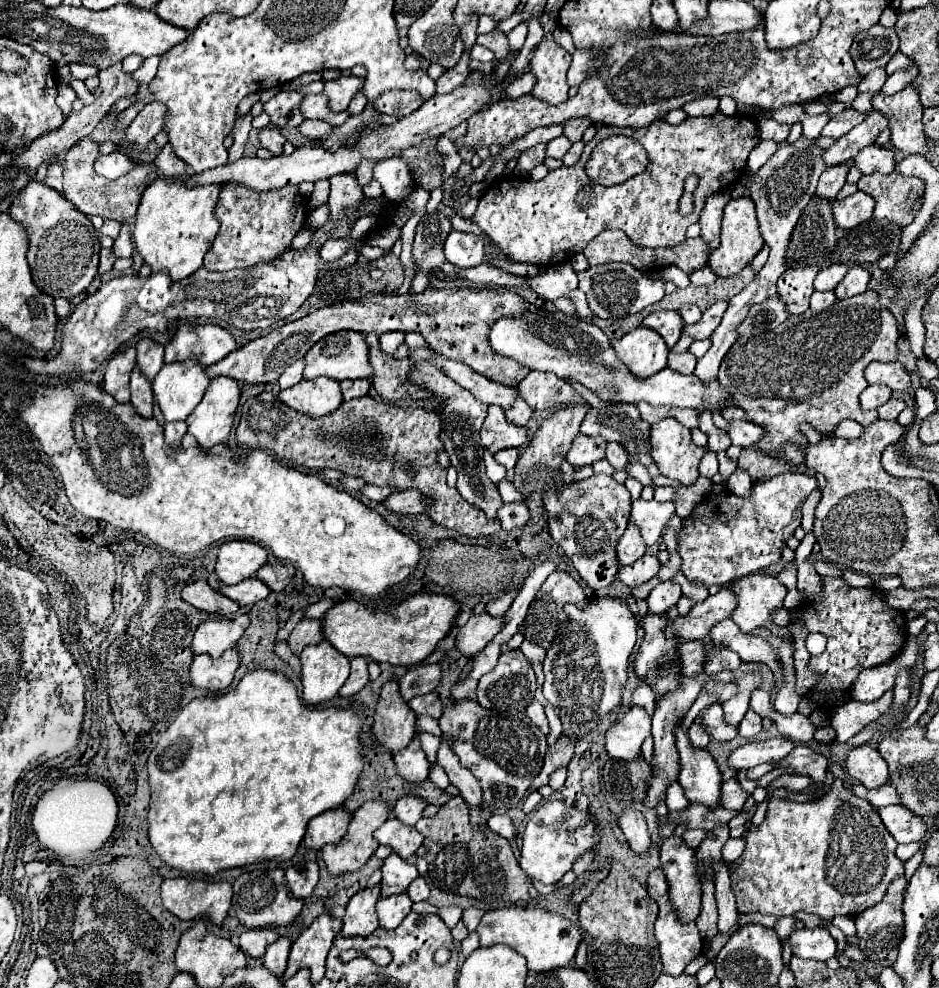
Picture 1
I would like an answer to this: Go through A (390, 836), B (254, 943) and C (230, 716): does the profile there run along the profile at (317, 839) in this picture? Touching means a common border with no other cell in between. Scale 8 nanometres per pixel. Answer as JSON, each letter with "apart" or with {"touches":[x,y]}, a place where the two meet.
{"A":"apart","B":"apart","C":{"touches":[316,816]}}

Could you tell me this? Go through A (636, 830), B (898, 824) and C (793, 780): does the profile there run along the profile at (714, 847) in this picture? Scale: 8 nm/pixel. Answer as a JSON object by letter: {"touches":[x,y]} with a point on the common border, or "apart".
{"A":"apart","B":"apart","C":"apart"}

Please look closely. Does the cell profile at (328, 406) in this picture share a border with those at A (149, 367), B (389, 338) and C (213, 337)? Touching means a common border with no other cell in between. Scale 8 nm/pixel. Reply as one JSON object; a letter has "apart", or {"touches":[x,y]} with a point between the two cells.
{"A":"apart","B":"apart","C":"apart"}

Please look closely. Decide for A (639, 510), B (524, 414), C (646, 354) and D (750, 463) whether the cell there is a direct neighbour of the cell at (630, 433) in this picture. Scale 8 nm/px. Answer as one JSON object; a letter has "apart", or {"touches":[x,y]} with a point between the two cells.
{"A":"apart","B":"apart","C":"apart","D":"apart"}

